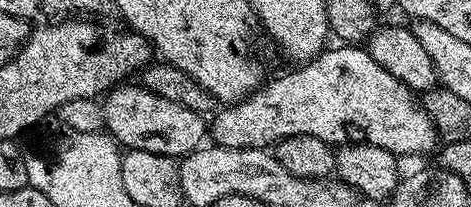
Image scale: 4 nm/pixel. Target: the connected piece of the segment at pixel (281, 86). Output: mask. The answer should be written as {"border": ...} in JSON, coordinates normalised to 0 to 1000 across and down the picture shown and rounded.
{"border":[[[720,213],[713,227],[713,242],[688,237],[684,261],[675,261],[658,300],[637,314],[628,357],[601,357],[575,401],[569,391],[531,473],[476,507],[446,575],[446,681],[459,705],[476,705],[488,725],[556,725],[599,686],[603,667],[665,657],[696,696],[781,686],[817,715],[841,754],[907,744],[915,720],[921,729],[928,633],[915,594],[915,570],[900,546],[896,507],[885,498],[883,459],[841,377],[826,367],[826,348],[817,348],[817,329],[809,329],[779,261],[777,237],[754,213]]]}

